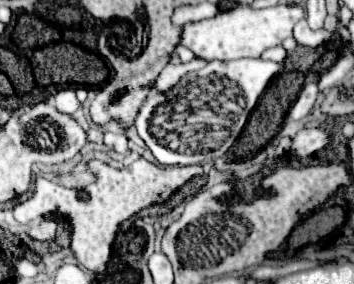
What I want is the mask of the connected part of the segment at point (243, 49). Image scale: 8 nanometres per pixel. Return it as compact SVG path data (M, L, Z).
M240 6L236 10L220 12L212 20L192 22L184 26L182 42L190 46L198 58L204 60L234 60L234 58L260 58L266 48L280 46L284 38L292 36L294 24L304 18L304 8L300 6L272 6L254 10L250 6Z

